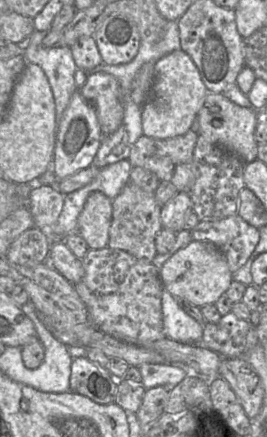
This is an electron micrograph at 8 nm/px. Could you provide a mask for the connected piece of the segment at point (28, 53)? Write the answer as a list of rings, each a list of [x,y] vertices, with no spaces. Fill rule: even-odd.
[[[34,30],[23,45],[21,54],[27,63],[38,65],[46,74],[55,102],[57,128],[73,93],[80,88],[80,80],[87,73],[77,68],[70,47],[45,48],[42,40],[46,32]]]

